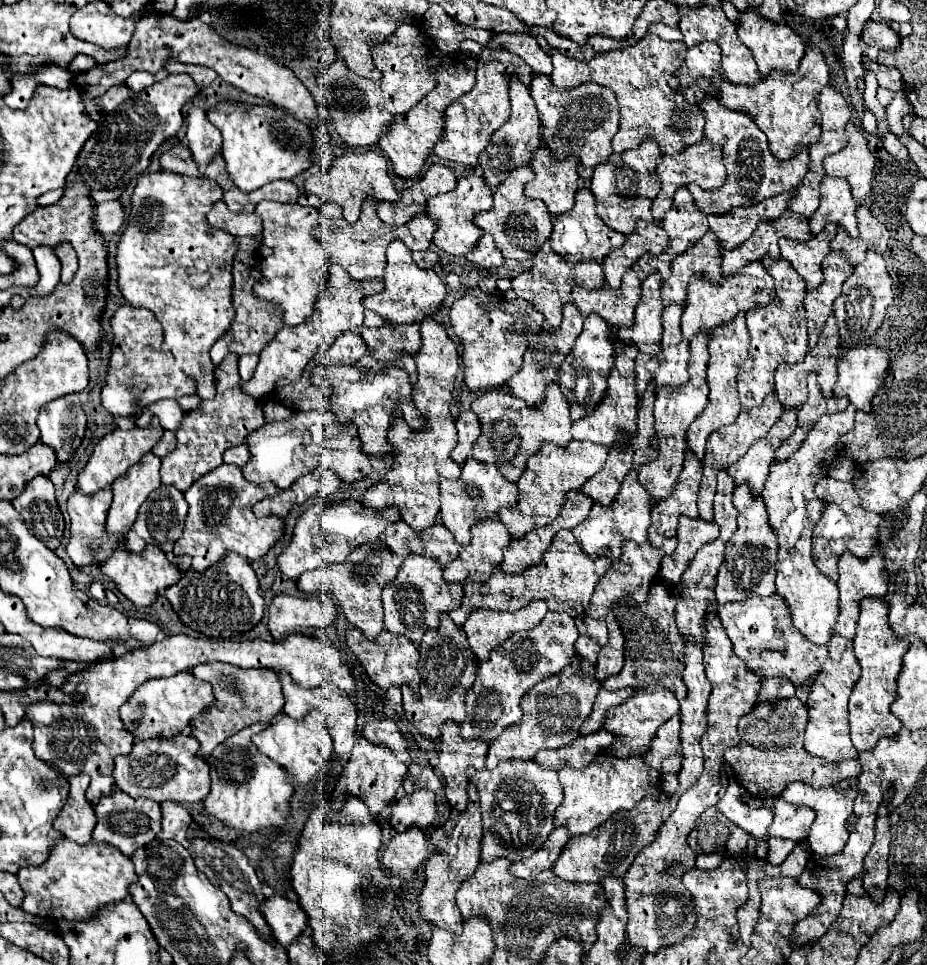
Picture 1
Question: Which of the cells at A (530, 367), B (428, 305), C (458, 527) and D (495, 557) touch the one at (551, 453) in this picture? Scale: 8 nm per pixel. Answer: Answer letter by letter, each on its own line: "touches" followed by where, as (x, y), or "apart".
A: apart
B: apart
C: touches (514, 505)
D: touches (505, 527)

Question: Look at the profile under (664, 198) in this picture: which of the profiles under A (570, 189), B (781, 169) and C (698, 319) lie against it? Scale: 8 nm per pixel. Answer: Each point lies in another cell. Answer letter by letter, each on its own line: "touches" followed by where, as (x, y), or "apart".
A: apart
B: touches (723, 165)
C: apart

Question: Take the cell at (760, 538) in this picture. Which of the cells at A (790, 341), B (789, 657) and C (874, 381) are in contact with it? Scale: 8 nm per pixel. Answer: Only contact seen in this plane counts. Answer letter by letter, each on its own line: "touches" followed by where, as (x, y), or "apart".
A: apart
B: touches (747, 599)
C: apart

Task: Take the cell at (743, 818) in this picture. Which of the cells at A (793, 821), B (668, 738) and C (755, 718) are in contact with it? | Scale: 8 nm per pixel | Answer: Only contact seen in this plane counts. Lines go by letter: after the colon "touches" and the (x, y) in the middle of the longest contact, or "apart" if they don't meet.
A: touches (771, 820)
B: apart
C: touches (740, 784)

